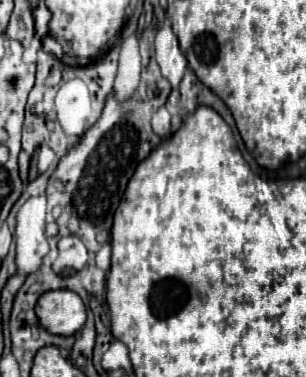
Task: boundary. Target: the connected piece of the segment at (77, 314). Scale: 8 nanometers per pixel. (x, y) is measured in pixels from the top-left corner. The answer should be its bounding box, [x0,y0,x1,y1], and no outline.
[37,290,85,336]

